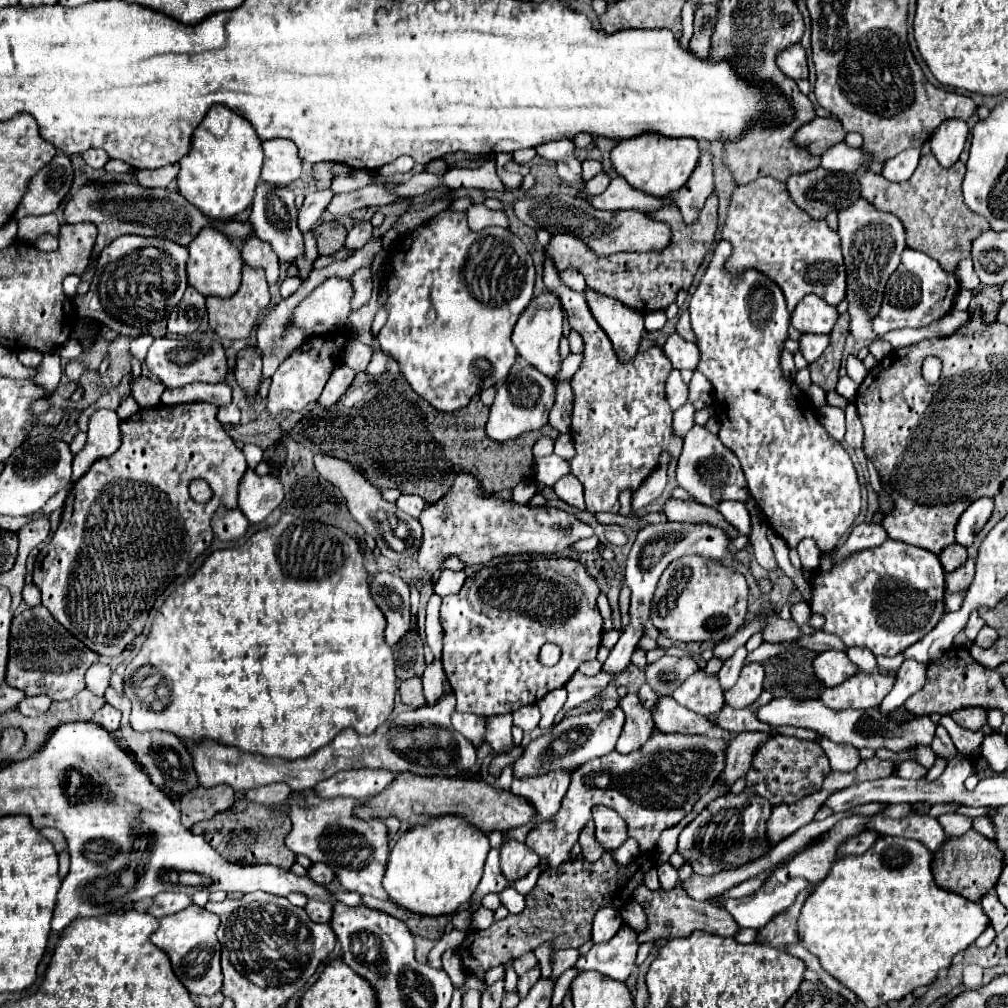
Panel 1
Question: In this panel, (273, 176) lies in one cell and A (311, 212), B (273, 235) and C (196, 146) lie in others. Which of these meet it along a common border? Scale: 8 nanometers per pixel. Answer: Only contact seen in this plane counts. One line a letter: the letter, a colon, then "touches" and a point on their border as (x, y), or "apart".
A: apart
B: touches (274, 184)
C: touches (262, 160)

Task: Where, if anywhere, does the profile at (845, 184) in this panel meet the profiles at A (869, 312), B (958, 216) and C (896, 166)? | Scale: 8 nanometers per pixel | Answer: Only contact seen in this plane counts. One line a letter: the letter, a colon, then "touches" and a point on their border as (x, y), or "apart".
A: touches (849, 205)
B: touches (860, 183)
C: apart

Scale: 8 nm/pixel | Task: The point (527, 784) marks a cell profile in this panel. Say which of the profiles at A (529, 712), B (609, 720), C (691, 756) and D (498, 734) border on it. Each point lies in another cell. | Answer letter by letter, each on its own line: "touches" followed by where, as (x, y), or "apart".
A: apart
B: touches (542, 772)
C: touches (563, 795)
D: apart

